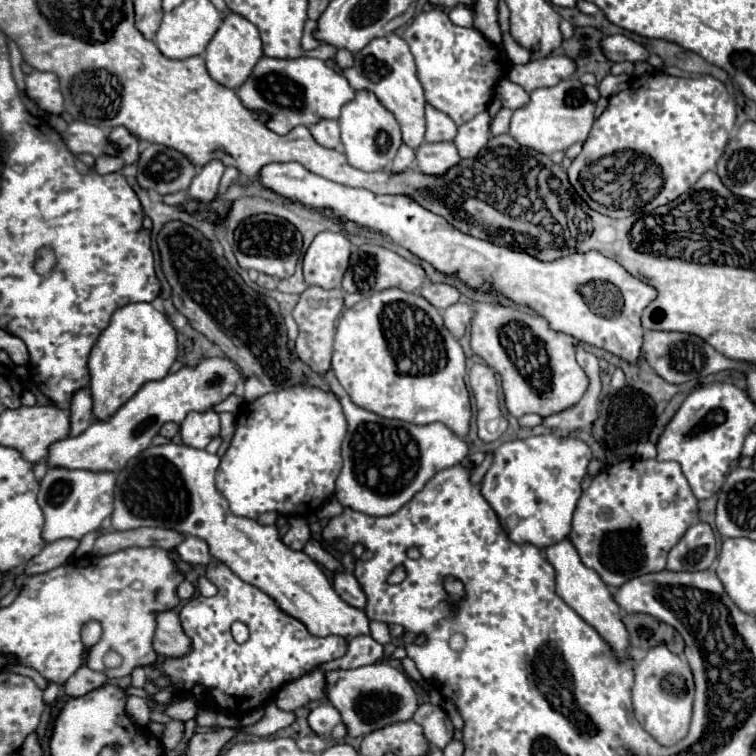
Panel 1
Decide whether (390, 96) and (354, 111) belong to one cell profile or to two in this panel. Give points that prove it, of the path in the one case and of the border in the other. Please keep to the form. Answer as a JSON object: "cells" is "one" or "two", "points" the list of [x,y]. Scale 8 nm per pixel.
{"cells":"two","points":[[356,91],[368,89],[369,92],[373,92],[377,96],[381,104],[389,112],[393,113],[402,132],[402,143]]}

